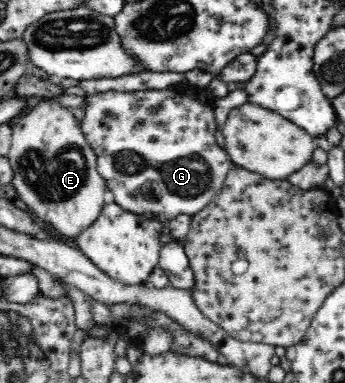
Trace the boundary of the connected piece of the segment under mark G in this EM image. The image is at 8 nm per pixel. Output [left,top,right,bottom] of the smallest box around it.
[79,88,230,224]

